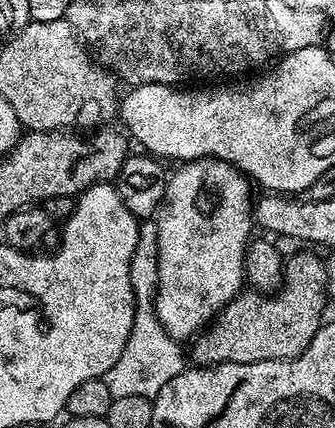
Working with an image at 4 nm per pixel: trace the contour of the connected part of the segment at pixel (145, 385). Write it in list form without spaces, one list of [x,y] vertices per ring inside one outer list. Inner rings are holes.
[[[146,220],[138,227],[138,243],[132,256],[132,267],[136,268],[134,279],[134,319],[132,332],[128,336],[128,344],[124,344],[124,352],[120,352],[120,360],[108,368],[104,379],[108,392],[114,399],[120,396],[144,396],[153,399],[164,388],[164,384],[174,382],[184,368],[182,350],[179,339],[168,336],[164,324],[154,311],[154,296],[158,276],[158,224],[154,220]]]

